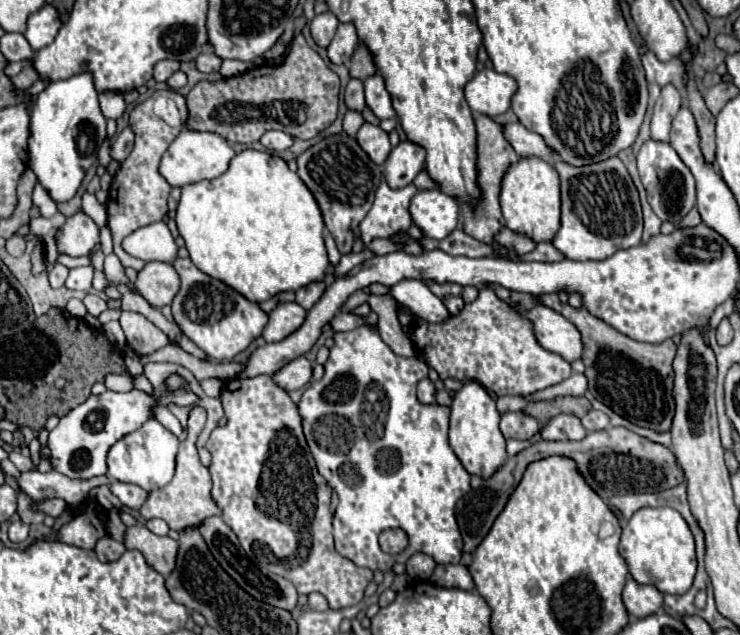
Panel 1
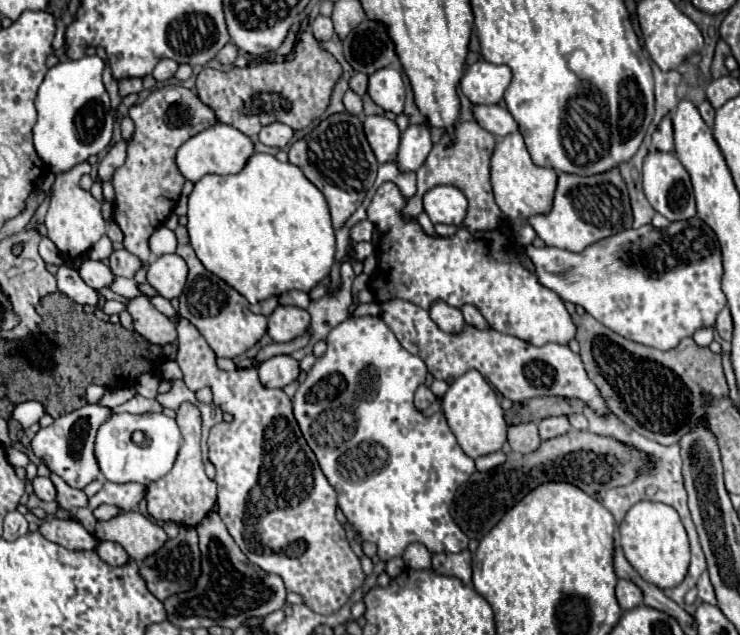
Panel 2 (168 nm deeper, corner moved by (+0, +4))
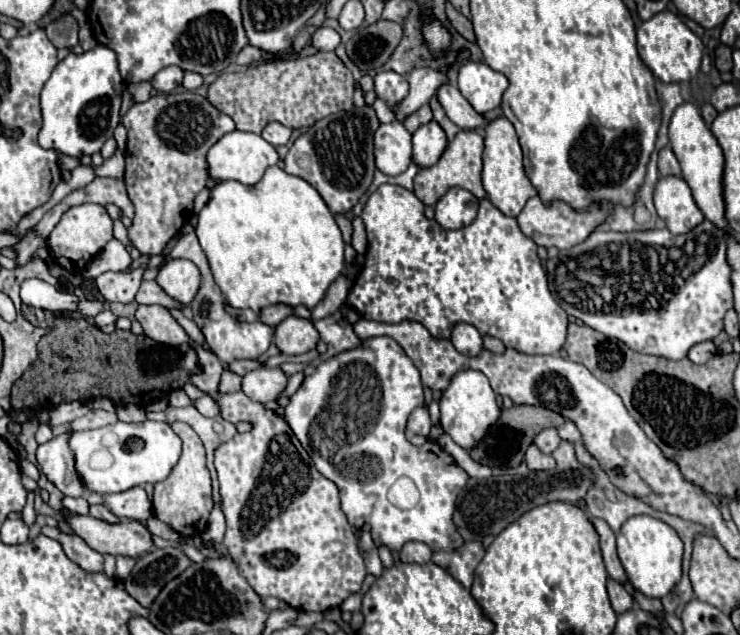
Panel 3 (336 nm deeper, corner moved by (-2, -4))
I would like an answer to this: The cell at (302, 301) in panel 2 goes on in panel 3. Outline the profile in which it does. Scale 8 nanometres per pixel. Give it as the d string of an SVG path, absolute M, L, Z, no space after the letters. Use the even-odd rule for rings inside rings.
M267 306L259 312L259 322L267 326L277 326L281 320L285 320L291 314L289 306Z

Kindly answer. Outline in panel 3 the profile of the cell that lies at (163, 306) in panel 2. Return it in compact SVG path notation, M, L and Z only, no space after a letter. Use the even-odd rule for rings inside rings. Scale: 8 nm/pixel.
M195 344L199 354L199 364L203 366L201 374L195 374L191 382L213 396L221 406L221 418L227 422L251 422L253 430L247 434L237 434L215 452L215 468L221 486L221 510L227 520L227 532L223 548L237 564L239 574L249 582L249 586L259 596L275 596L287 602L295 610L305 612L327 612L339 608L345 598L361 590L365 580L365 562L359 554L353 526L347 522L347 516L339 504L339 488L319 474L309 454L303 450L301 442L295 438L287 422L267 410L263 404L247 398L243 392L217 394L217 384L223 372L219 360Z

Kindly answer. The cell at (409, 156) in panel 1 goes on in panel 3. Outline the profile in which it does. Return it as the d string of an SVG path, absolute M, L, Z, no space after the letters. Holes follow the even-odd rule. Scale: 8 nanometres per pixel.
M435 120L423 124L413 134L413 160L419 168L433 166L441 158L445 148L447 148L447 136Z

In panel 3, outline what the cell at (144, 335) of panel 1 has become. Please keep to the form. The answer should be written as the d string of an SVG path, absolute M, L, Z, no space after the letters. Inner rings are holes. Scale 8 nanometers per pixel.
M139 306L135 316L141 322L145 334L155 342L179 346L191 340L179 322L171 316L171 312L163 306Z

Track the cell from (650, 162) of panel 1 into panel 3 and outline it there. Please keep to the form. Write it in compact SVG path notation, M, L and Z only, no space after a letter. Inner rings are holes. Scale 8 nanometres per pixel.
M659 178L655 188L655 208L671 234L687 234L705 220L683 178Z

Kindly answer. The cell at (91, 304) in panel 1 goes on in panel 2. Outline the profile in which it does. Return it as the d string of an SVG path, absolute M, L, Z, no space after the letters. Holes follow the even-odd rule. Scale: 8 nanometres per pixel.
M61 266L59 272L57 272L57 286L59 286L59 290L63 294L67 294L69 298L73 298L79 304L97 306L97 302L99 302L97 292L79 278L79 274L77 274L75 268Z

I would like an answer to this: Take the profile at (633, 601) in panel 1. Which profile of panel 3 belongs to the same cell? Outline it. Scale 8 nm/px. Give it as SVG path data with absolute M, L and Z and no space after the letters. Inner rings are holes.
M607 578L607 594L611 600L611 606L617 614L621 614L623 610L629 610L633 606L633 598L627 594L627 590L613 578Z

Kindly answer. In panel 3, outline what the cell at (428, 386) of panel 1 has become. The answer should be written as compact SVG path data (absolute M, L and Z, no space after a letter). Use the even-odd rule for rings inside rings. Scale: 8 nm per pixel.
M419 406L411 412L409 420L407 420L407 430L411 430L413 434L419 434L419 436L429 436L429 430L431 430L431 420L429 420L429 412L427 408Z

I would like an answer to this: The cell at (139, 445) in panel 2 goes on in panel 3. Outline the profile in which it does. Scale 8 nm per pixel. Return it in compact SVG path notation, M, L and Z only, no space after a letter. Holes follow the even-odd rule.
M145 420L141 424L117 422L83 432L71 430L67 446L75 456L75 472L85 490L97 494L123 492L133 486L143 486L147 482L161 482L163 478L167 478L181 454L179 436L171 430L171 426L151 420Z

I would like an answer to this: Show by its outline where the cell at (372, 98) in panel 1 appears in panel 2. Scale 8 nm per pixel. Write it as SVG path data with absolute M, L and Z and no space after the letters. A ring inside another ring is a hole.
M391 66L377 70L375 74L369 76L367 94L383 110L401 114L405 104L405 82L401 78L401 72Z

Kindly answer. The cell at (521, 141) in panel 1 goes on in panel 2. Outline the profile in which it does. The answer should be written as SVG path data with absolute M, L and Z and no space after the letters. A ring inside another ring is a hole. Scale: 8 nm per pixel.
M475 106L475 120L495 138L505 138L507 134L517 132L517 122L509 110L501 106Z

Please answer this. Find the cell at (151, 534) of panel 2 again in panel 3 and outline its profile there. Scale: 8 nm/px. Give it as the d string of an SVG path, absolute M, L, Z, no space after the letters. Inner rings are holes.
M71 514L65 516L65 522L71 530L83 538L93 550L113 556L131 556L139 558L153 548L151 534L147 528L139 526L135 520L123 520L119 524L109 524L93 516Z

